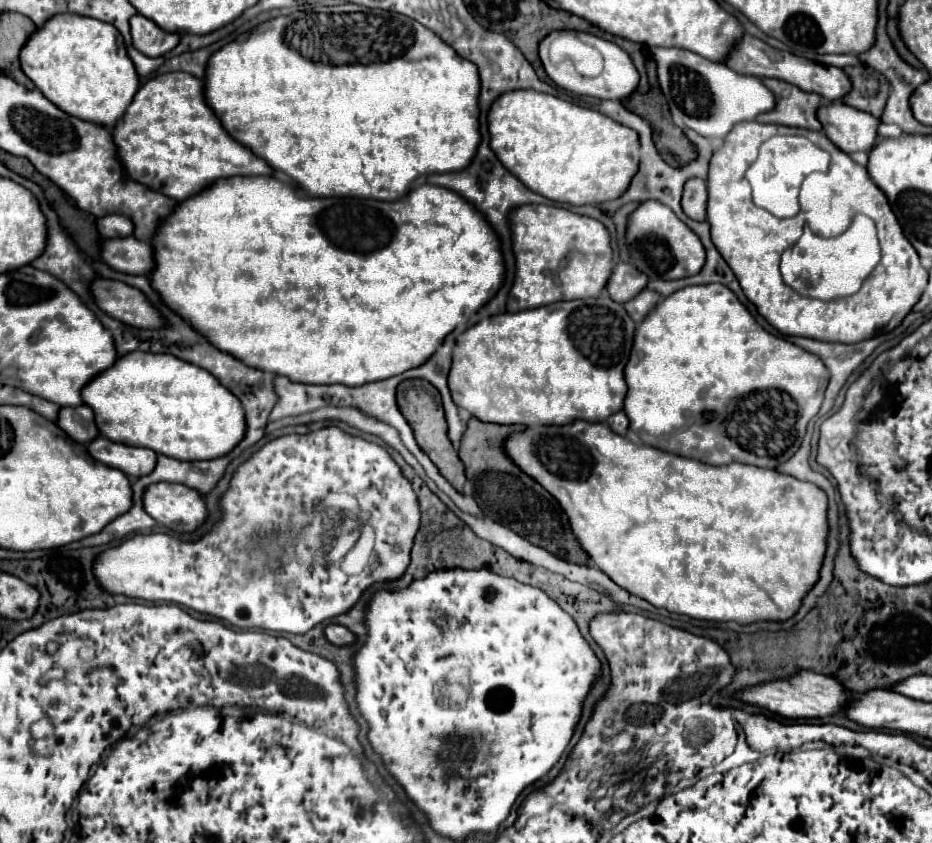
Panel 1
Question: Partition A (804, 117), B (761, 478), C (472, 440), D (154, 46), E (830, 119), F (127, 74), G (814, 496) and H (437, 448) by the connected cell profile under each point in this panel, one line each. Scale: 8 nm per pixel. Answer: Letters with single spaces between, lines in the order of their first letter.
A
B G
C
D
E
F
H

